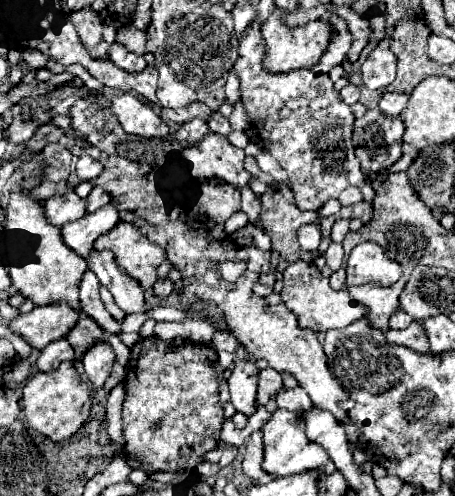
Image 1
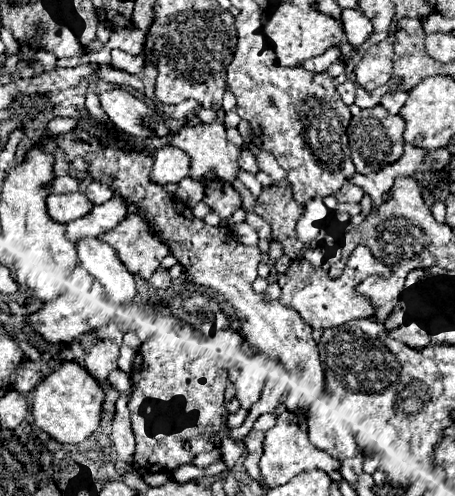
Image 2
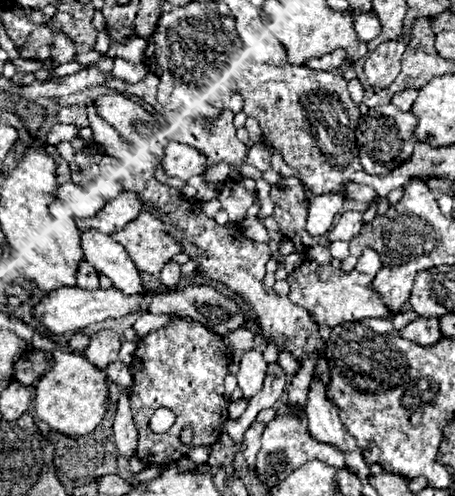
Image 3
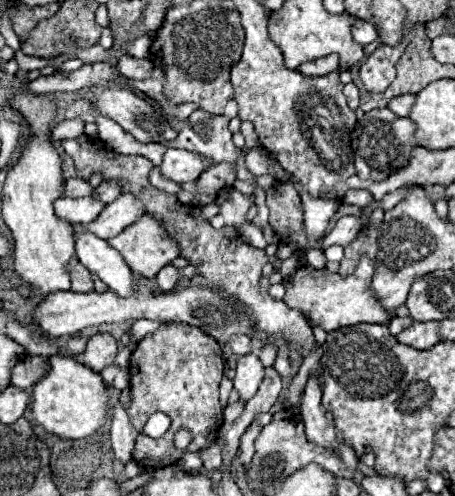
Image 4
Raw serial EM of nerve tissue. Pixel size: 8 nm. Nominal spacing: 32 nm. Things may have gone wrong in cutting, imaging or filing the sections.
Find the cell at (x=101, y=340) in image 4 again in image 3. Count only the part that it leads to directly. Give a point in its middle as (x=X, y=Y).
(x=104, y=348)

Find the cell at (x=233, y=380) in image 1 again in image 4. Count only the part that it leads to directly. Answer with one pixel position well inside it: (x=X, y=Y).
(x=250, y=373)

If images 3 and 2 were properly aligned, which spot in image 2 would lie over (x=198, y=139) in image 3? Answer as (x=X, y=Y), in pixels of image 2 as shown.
(x=190, y=142)

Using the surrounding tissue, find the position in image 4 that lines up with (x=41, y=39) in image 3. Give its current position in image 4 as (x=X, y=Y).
(x=45, y=35)

